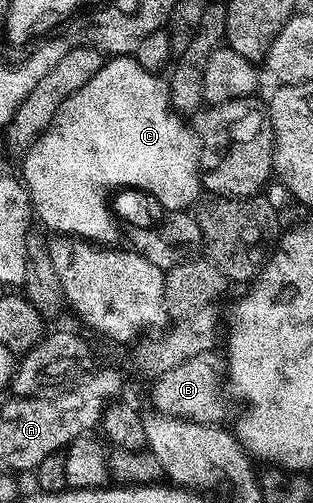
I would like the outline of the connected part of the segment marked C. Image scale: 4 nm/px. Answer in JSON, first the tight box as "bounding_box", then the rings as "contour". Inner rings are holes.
{"bounding_box":[21,55,201,243],"contour":[[[115,55],[104,60],[101,71],[97,71],[97,75],[93,75],[93,79],[85,83],[85,87],[73,91],[73,95],[69,95],[69,99],[61,103],[57,115],[53,115],[51,122],[22,154],[21,180],[31,196],[38,224],[40,221],[45,228],[52,229],[52,234],[55,235],[74,235],[107,243],[115,233],[109,197],[107,201],[110,189],[137,189],[144,194],[152,193],[165,208],[175,209],[171,211],[190,210],[190,205],[194,206],[200,200],[201,142],[196,130],[183,125],[184,118],[172,109],[168,82],[161,78],[162,76],[141,67],[134,56]]]}

